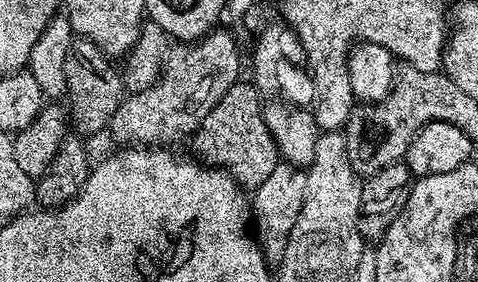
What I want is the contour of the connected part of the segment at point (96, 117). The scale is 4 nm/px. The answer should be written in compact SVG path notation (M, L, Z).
M74 38L67 50L67 58L63 62L66 74L67 101L73 107L71 120L77 123L76 131L97 132L108 129L109 120L115 114L115 110L121 105L123 99L123 85L120 71L113 68L114 61L105 55L105 52L95 46L95 42L84 38Z

